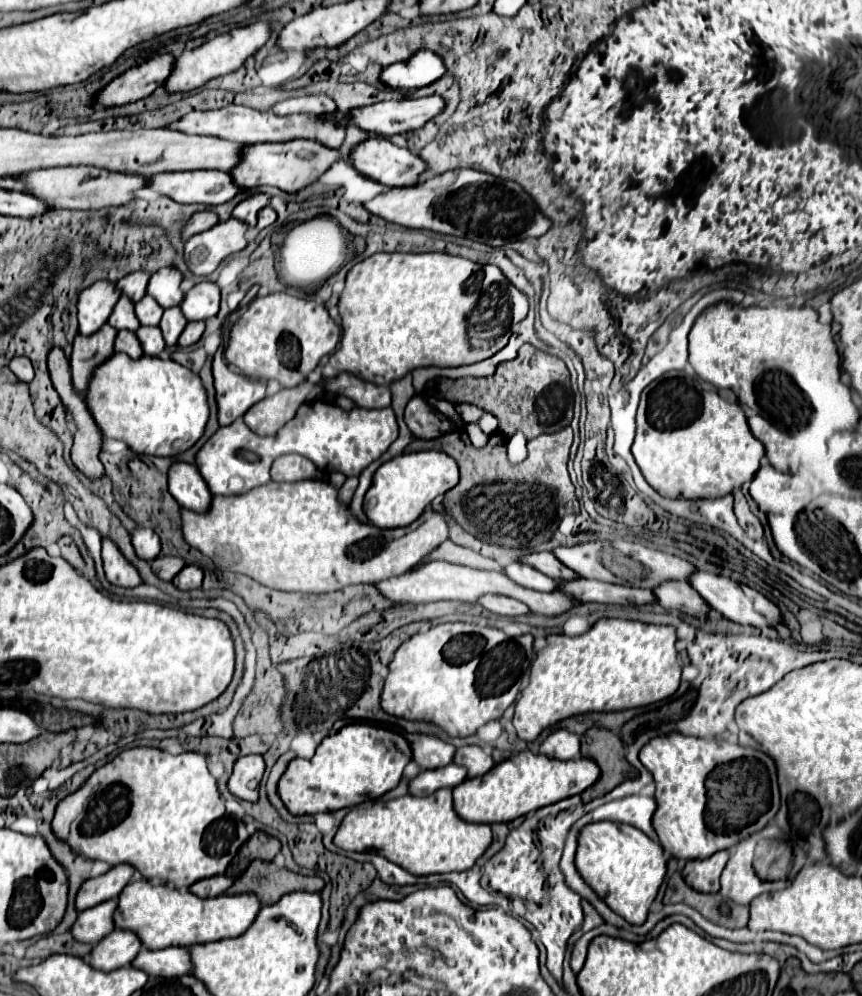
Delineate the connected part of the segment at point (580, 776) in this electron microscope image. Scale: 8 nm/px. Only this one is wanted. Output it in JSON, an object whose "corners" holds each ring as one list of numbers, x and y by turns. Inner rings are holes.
{"corners":[[521,751,499,765,489,773,473,779,465,779,453,789,453,805,459,817,471,823,509,823,529,811,537,811,545,805,557,803,571,795,583,793,599,779,599,765,591,759,571,759,559,761,535,751]]}

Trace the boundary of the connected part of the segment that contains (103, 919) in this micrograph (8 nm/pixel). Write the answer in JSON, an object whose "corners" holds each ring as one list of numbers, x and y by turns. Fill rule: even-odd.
{"corners":[[109,899,105,903,81,911,75,925,71,927,73,937,91,945,99,943,105,935,109,935,115,929,113,923,115,909,117,909,117,899]]}

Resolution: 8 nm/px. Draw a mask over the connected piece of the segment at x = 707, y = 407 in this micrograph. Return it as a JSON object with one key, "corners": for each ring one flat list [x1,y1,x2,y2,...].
{"corners":[[669,371,643,389,637,411,633,457,639,469,643,469,645,479,651,481,661,495,685,499,715,499,729,495,737,485,753,479,763,455,765,447,751,435,741,405,725,401,709,383,689,377,683,371]]}

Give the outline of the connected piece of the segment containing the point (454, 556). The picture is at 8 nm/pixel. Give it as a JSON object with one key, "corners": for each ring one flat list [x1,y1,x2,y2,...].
{"corners":[[453,541,443,543,443,547,435,549,435,553,431,553,429,559,425,559,423,563,431,561,431,559,443,559,443,561,451,561,451,563,457,563,457,565,467,565,467,567,473,567,473,569,479,567,483,571,503,573,503,567,497,561,493,561,489,557,483,557,483,555,479,555,479,553,467,549,467,547,459,547]]}

